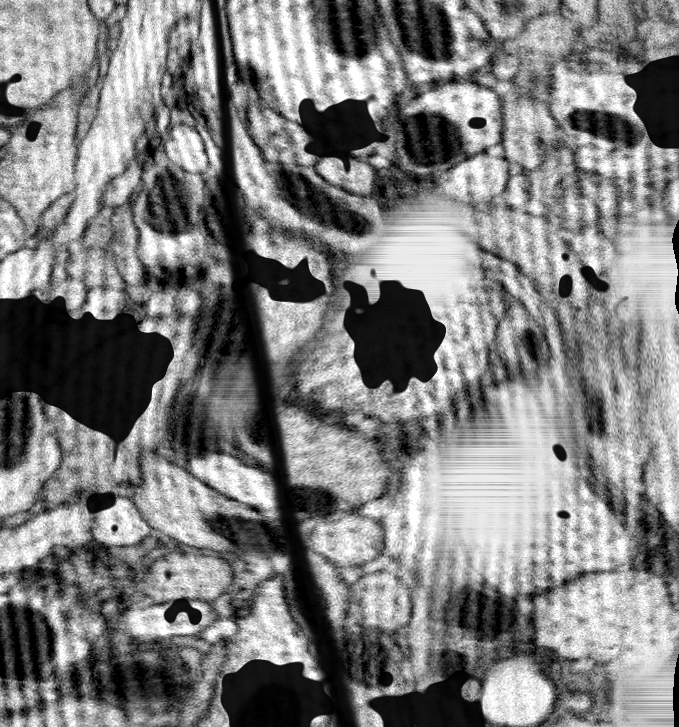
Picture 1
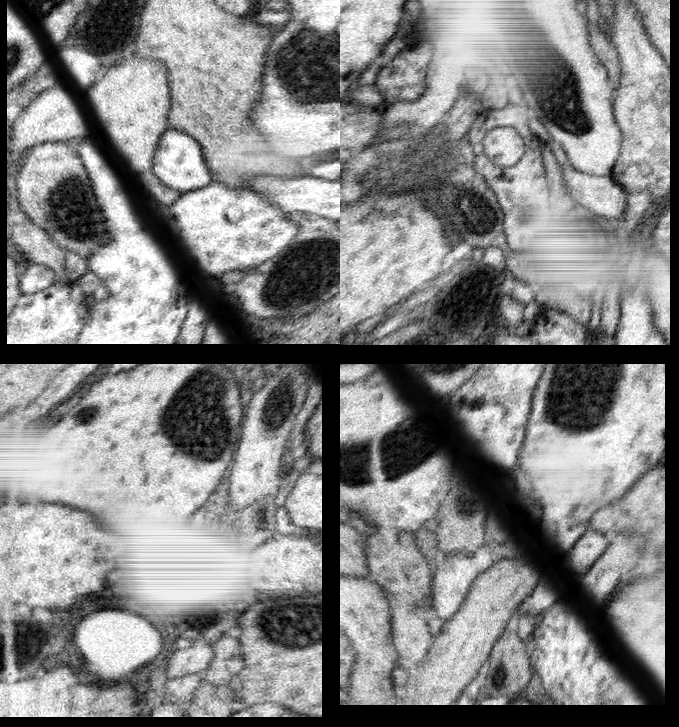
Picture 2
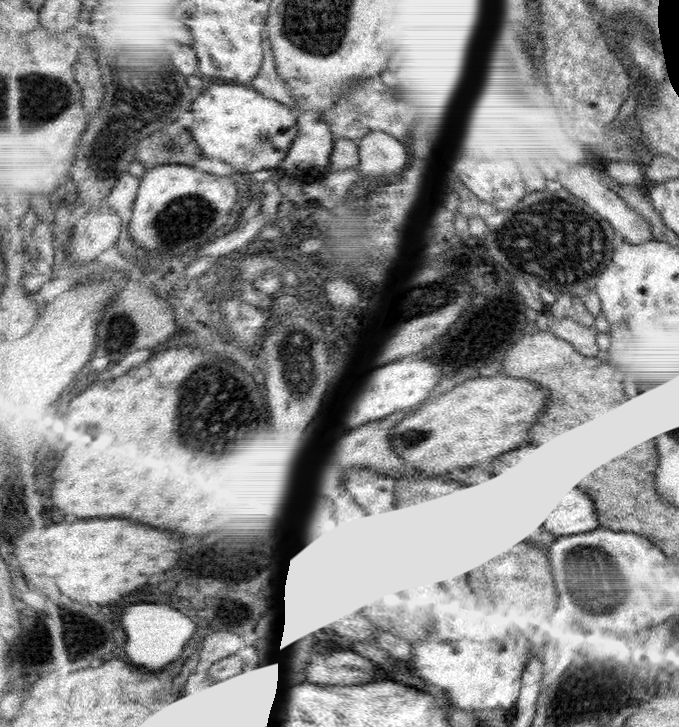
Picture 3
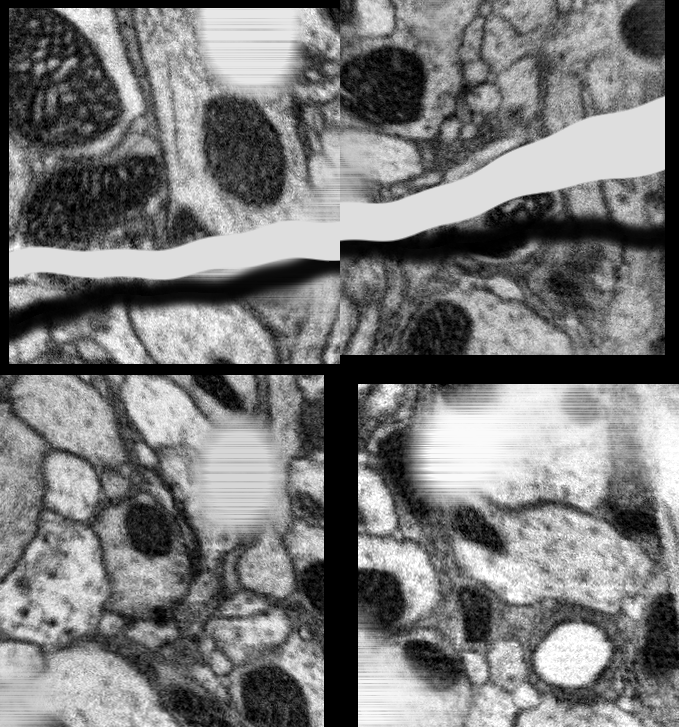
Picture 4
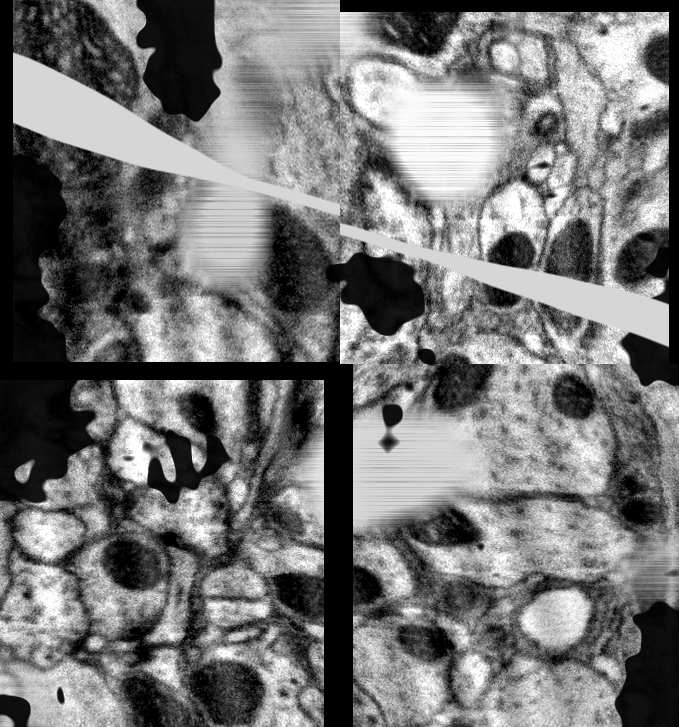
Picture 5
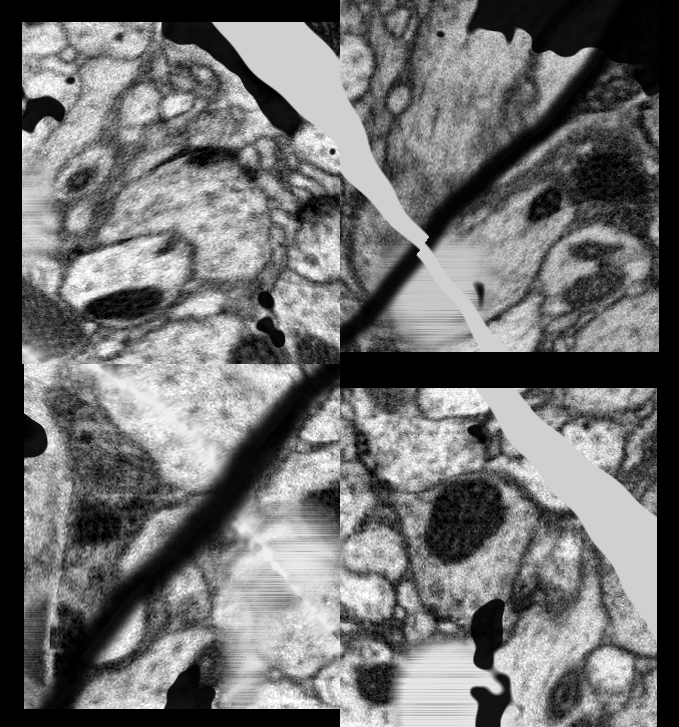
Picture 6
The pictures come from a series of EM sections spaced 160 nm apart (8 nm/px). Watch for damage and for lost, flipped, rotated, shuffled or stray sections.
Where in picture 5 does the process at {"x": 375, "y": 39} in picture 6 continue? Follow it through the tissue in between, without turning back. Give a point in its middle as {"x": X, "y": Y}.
{"x": 341, "y": 148}

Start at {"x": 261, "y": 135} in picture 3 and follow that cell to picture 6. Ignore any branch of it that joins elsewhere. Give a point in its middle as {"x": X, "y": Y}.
{"x": 347, "y": 68}

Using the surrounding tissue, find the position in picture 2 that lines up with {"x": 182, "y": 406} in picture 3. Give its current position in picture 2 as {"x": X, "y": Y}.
{"x": 181, "y": 388}

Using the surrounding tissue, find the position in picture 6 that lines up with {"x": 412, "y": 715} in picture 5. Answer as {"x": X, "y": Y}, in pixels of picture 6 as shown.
{"x": 288, "y": 673}

